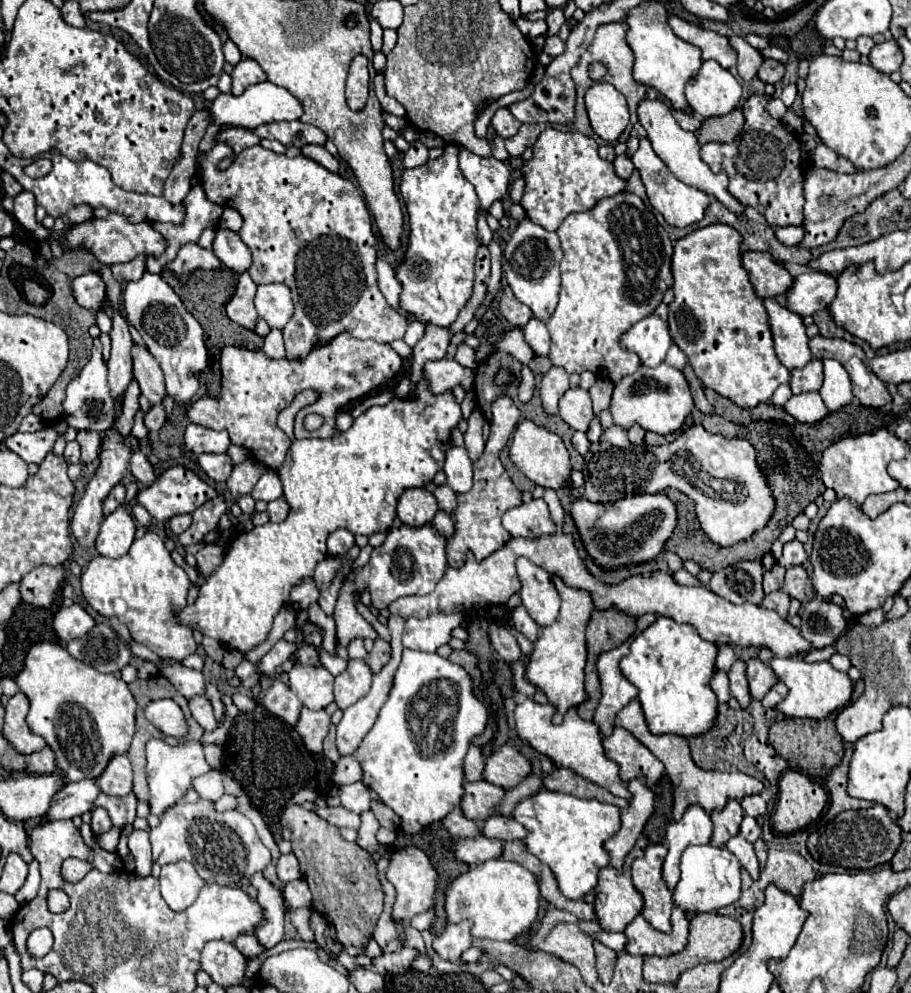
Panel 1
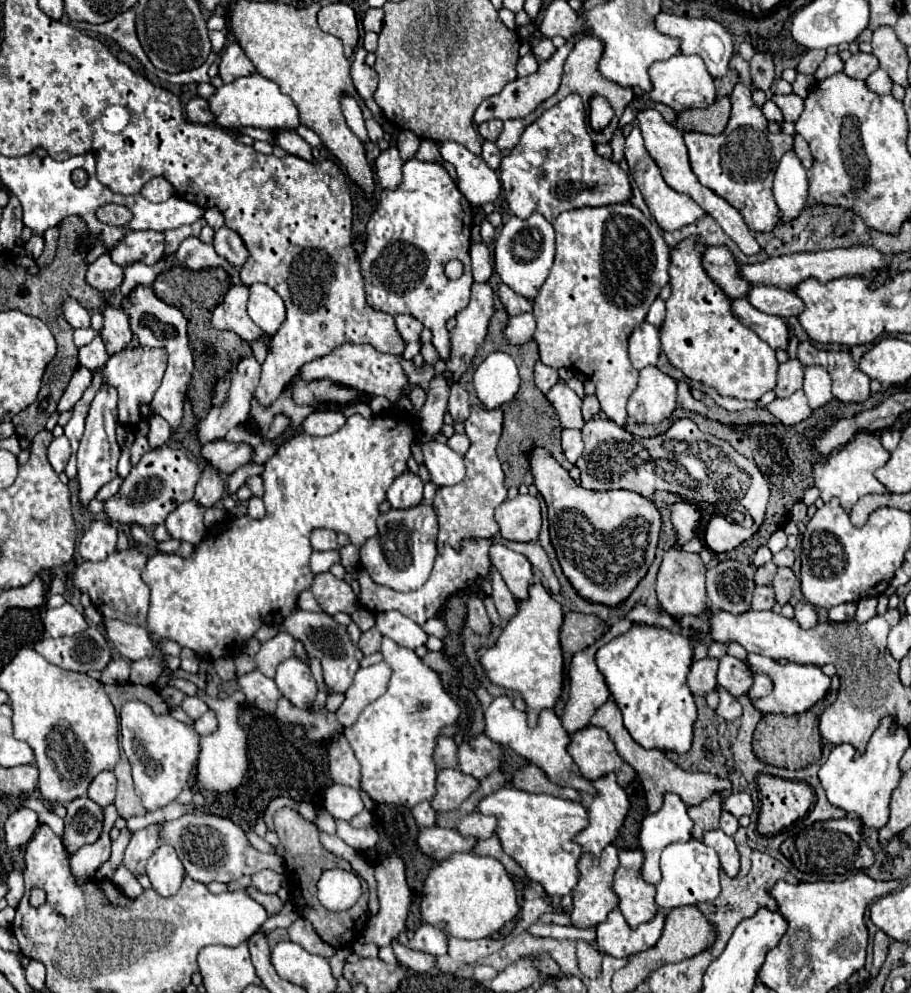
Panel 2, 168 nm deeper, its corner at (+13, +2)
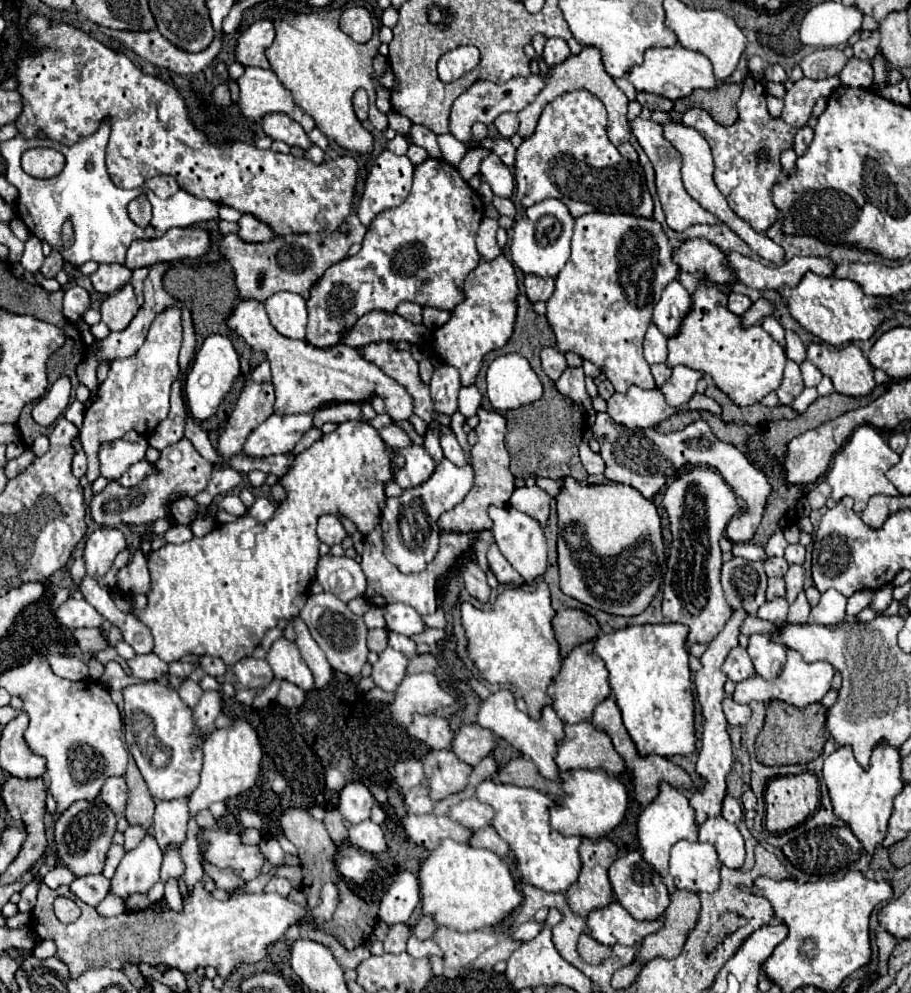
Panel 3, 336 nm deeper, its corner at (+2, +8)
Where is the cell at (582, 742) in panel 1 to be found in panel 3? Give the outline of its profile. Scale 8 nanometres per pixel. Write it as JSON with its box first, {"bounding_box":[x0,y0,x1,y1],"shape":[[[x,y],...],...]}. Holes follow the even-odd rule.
{"bounding_box":[477,689,563,781],"shape":[[[501,689],[501,691],[497,691],[497,693],[493,693],[493,695],[489,695],[487,699],[481,701],[481,707],[479,707],[479,713],[477,713],[477,723],[485,729],[491,729],[497,737],[505,739],[519,753],[531,757],[533,763],[537,765],[539,773],[545,779],[551,779],[551,781],[559,779],[559,769],[557,769],[553,757],[555,757],[555,751],[557,751],[557,741],[563,737],[563,721],[557,717],[557,713],[551,705],[545,705],[545,709],[541,711],[541,719],[533,721],[529,715],[521,713],[515,707],[515,699],[513,699],[511,691]]]}

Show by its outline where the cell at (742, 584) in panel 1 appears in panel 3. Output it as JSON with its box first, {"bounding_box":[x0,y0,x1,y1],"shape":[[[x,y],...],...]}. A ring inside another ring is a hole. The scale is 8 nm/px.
{"bounding_box":[721,557,767,615],"shape":[[[735,557],[723,563],[721,583],[731,609],[743,607],[749,615],[755,615],[757,609],[765,603],[767,575],[761,561]]]}

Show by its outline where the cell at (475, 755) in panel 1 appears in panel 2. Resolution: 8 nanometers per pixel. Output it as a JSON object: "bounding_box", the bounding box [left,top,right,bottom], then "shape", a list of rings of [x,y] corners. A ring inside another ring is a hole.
{"bounding_box":[434,737,458,769],"shape":[[[438,737],[434,761],[436,761],[438,769],[450,769],[450,767],[454,769],[454,767],[458,767],[458,745],[454,743],[454,739]]]}

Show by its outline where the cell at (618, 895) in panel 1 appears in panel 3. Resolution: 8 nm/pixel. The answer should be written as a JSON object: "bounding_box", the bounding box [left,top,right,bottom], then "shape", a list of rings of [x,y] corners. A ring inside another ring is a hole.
{"bounding_box":[565,839,617,917],"shape":[[[583,839],[579,845],[579,857],[581,857],[581,873],[579,873],[577,881],[565,891],[565,899],[569,903],[569,909],[575,915],[587,917],[593,909],[605,907],[613,899],[613,889],[611,889],[611,883],[607,877],[607,869],[617,859],[617,847],[609,839],[599,839],[599,841]]]}

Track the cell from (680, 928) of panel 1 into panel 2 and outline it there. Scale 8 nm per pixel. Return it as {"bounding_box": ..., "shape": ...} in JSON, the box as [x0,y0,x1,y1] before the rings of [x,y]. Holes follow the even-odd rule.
{"bounding_box":[596,909,666,957],"shape":[[[614,909],[604,923],[596,927],[596,945],[602,953],[612,957],[630,957],[634,953],[654,947],[662,935],[666,915],[658,911],[656,917],[648,923],[642,923],[638,929],[626,925],[620,909]]]}

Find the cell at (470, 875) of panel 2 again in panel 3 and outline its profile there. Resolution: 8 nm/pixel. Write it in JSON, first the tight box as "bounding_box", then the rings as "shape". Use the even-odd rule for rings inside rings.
{"bounding_box":[419,839,523,931],"shape":[[[453,839],[441,841],[429,857],[421,861],[419,887],[423,913],[431,915],[439,925],[455,931],[493,927],[523,901],[507,863],[499,855]]]}

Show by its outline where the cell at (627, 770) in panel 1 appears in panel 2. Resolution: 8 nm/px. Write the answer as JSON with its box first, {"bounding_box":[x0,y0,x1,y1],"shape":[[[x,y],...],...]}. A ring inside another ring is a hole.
{"bounding_box":[568,725,636,787],"shape":[[[590,725],[574,733],[568,753],[580,767],[580,773],[590,781],[604,777],[606,773],[616,773],[620,787],[626,787],[636,777],[634,769],[630,769],[630,765],[626,765],[626,761],[618,757],[614,743],[604,729]]]}

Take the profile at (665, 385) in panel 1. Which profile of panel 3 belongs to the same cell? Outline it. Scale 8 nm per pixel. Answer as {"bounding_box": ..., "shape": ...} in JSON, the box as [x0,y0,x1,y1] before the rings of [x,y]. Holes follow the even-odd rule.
{"bounding_box":[661,365,703,407],"shape":[[[677,365],[671,373],[671,379],[661,387],[667,403],[673,407],[685,405],[695,395],[695,389],[701,377],[703,377],[701,371],[695,371],[685,365]]]}

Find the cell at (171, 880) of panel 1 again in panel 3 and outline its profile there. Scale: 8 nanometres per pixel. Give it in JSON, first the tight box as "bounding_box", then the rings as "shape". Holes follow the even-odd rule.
{"bounding_box":[153,799,187,847],"shape":[[[171,799],[171,801],[155,801],[155,817],[153,817],[153,837],[159,847],[167,847],[169,843],[181,847],[187,831],[187,801]]]}

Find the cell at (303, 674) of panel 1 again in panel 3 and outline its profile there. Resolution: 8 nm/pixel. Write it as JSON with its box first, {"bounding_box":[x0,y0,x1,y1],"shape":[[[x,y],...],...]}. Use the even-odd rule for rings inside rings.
{"bounding_box":[267,637,313,691],"shape":[[[279,637],[271,645],[271,649],[267,653],[267,661],[269,661],[277,679],[285,679],[289,683],[295,683],[303,691],[313,689],[313,673],[307,667],[307,663],[303,661],[295,641]]]}

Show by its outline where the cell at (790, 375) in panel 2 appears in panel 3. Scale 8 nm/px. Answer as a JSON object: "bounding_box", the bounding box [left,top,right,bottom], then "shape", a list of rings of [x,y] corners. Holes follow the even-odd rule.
{"bounding_box":[777,361,803,405],"shape":[[[787,361],[785,365],[785,377],[781,387],[777,389],[777,397],[781,401],[781,405],[791,405],[793,399],[803,391],[803,377],[801,377],[801,369],[795,361]]]}

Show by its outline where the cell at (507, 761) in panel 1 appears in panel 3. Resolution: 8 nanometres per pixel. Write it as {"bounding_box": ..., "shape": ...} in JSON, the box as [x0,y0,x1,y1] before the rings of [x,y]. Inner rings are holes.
{"bounding_box":[451,725,495,765],"shape":[[[461,725],[459,731],[455,731],[451,751],[465,761],[467,765],[477,765],[483,757],[487,757],[495,747],[495,735],[489,729],[473,725]]]}

